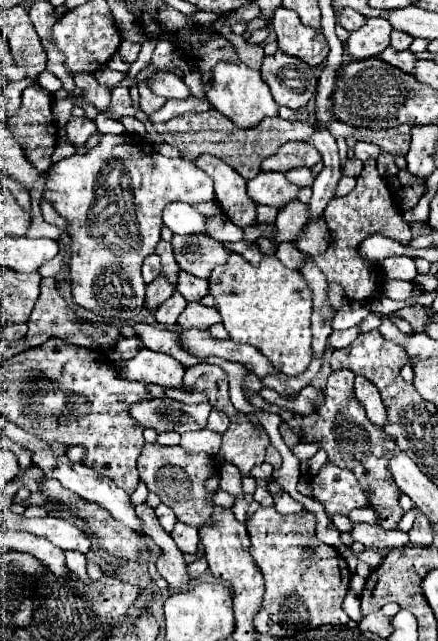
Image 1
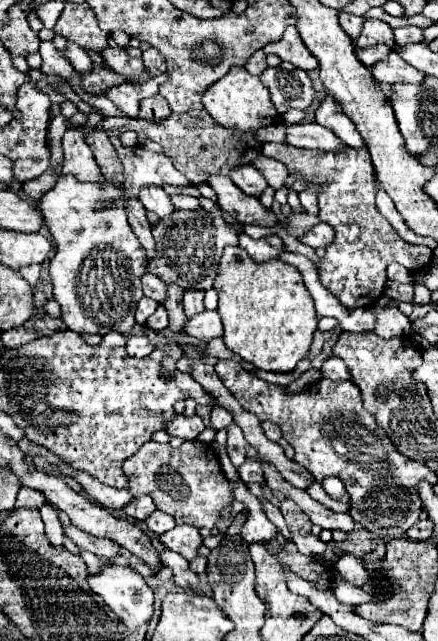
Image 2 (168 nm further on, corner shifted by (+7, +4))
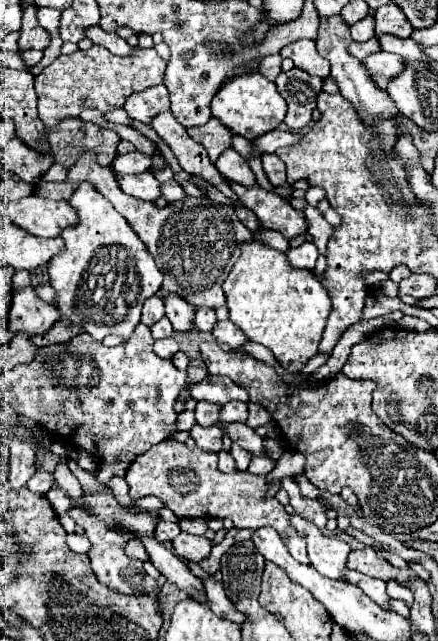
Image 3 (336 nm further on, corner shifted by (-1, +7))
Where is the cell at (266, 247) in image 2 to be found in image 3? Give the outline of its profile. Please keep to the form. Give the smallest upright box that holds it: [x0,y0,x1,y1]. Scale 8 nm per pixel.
[286,242,316,270]

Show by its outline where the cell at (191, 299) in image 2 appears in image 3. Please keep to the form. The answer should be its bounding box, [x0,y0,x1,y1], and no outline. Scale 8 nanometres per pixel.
[196,308,216,332]

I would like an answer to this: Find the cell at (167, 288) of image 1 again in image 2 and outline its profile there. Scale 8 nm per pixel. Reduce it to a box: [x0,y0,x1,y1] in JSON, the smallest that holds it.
[136,297,156,325]

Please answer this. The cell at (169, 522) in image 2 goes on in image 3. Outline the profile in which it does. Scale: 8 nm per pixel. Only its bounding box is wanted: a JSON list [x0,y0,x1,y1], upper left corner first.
[154,520,180,542]

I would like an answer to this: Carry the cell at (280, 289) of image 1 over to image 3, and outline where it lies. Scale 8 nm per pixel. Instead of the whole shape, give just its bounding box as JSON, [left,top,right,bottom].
[224,240,332,372]

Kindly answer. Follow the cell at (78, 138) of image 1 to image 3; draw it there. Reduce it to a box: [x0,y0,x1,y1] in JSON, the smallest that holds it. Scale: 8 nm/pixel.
[36,152,252,308]

